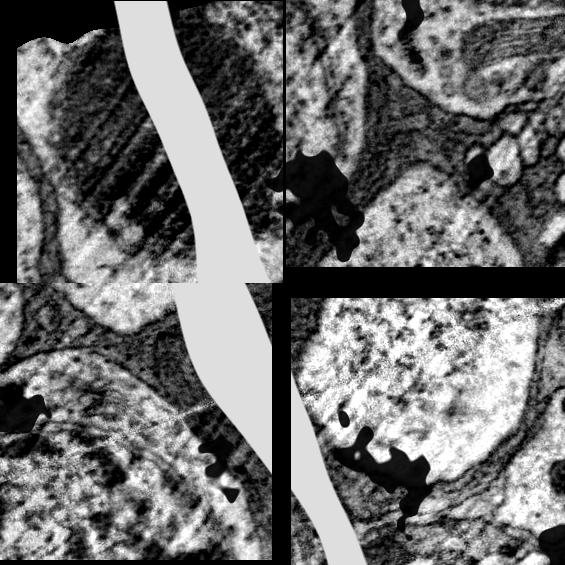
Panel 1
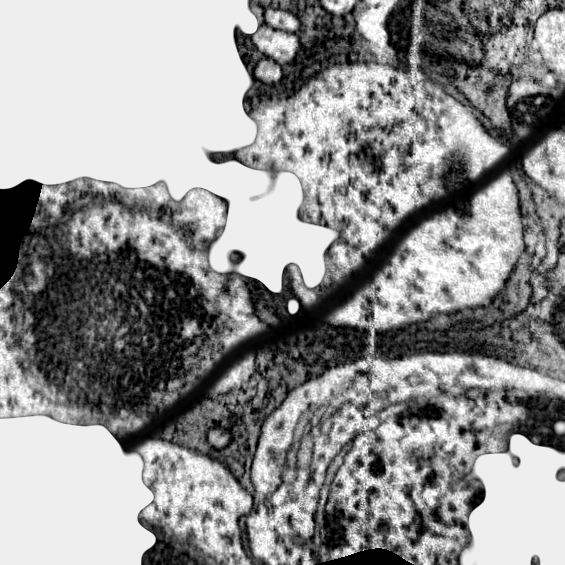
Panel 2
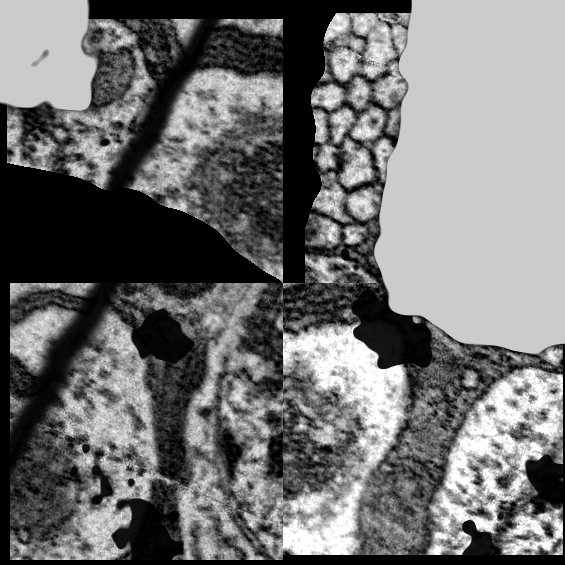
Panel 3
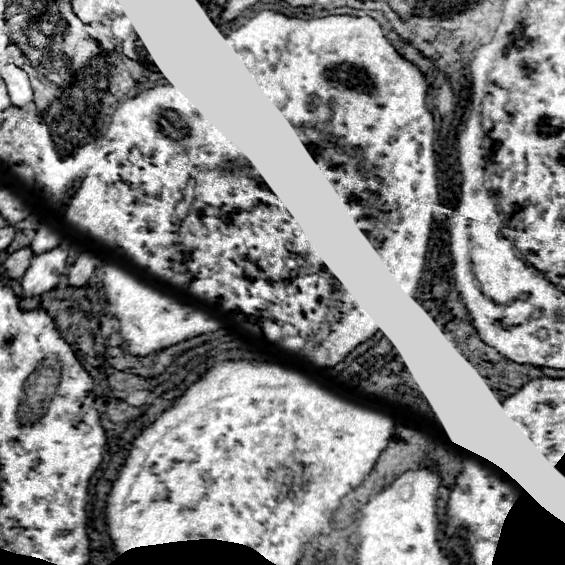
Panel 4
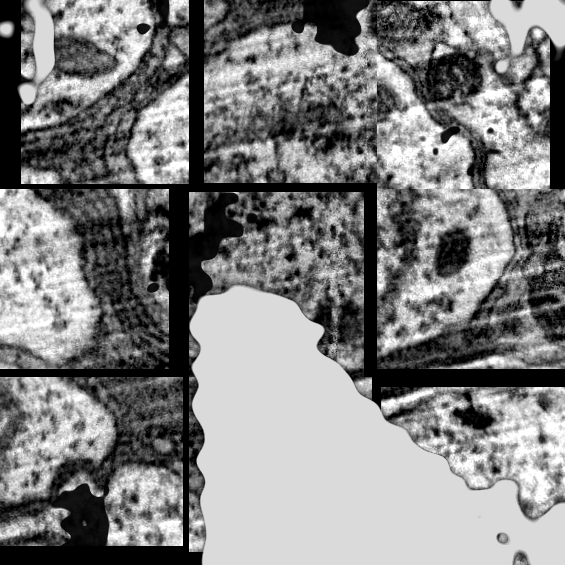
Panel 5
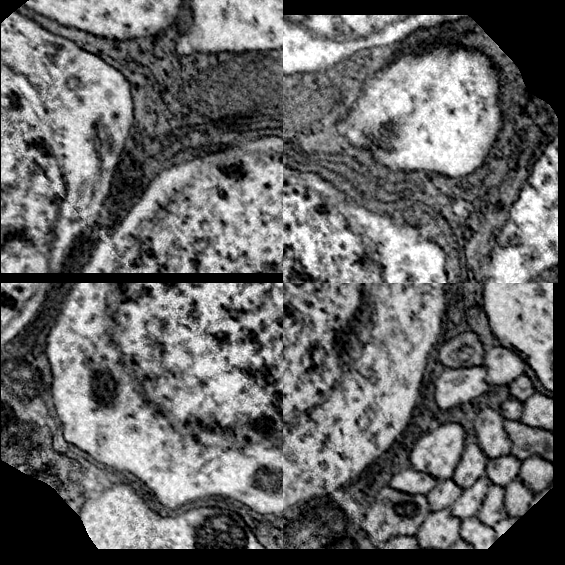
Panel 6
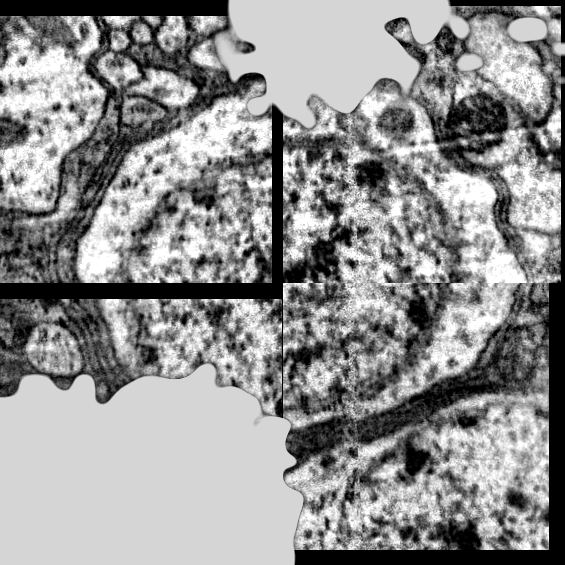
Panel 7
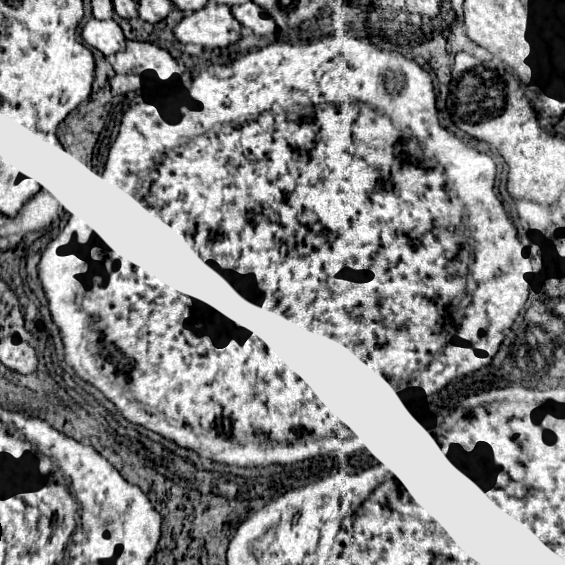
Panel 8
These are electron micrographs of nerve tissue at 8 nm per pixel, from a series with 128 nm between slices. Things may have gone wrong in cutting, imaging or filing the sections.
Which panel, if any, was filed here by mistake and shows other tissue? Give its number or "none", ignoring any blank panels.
none

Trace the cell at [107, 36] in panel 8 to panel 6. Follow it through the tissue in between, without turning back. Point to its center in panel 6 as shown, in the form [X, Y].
[502, 366]

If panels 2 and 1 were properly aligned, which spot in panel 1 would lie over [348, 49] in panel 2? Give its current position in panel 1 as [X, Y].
[529, 210]

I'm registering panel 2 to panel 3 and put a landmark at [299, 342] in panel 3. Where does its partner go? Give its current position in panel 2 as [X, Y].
[213, 316]

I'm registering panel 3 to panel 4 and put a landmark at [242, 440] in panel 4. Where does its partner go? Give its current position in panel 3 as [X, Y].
[224, 160]

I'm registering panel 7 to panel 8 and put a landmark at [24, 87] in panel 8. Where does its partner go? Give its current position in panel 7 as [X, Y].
[22, 117]

